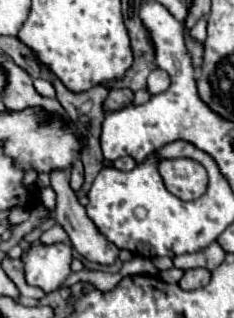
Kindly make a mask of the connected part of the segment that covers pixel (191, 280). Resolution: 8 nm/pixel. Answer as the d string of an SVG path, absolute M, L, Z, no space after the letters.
M193 268L193 270L187 270L183 274L183 278L179 280L179 286L183 290L197 290L197 288L203 288L207 282L209 282L209 270L205 268Z

